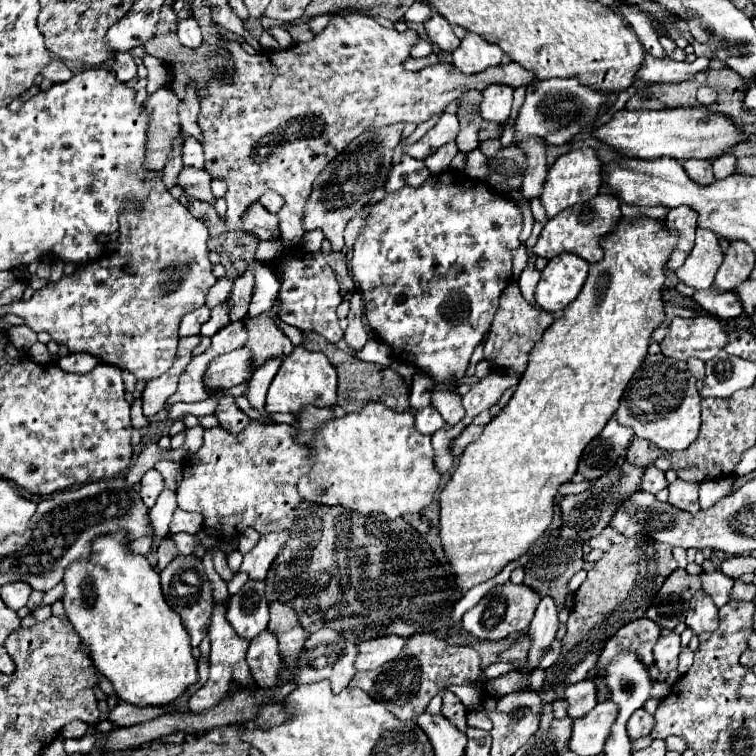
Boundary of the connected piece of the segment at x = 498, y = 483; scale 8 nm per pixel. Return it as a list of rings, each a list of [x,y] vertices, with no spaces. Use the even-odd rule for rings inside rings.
[[[620,217],[614,229],[600,239],[604,259],[590,265],[588,279],[578,299],[566,307],[562,317],[542,333],[540,341],[536,341],[530,351],[528,367],[508,405],[502,407],[484,427],[482,435],[464,449],[452,479],[440,493],[440,539],[462,593],[492,579],[510,561],[524,555],[548,529],[554,515],[558,485],[572,479],[584,447],[616,413],[628,381],[648,353],[652,333],[664,323],[660,291],[666,279],[666,263],[676,241],[676,231],[668,229],[660,219]]]

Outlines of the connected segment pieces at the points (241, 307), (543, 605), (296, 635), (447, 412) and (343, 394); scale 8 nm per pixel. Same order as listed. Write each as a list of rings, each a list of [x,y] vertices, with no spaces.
[[[254,261],[246,272],[234,282],[234,287],[229,299],[229,316],[231,322],[241,321],[247,316],[249,303],[251,301],[252,290],[254,287],[254,264],[267,262]]]
[[[542,597],[536,609],[536,615],[530,623],[528,633],[532,635],[532,647],[528,653],[528,661],[522,669],[534,671],[538,665],[538,659],[542,655],[542,651],[554,641],[556,629],[558,629],[558,613],[556,613],[556,603],[552,597]]]
[[[274,601],[270,603],[270,623],[268,629],[276,635],[278,639],[278,651],[282,655],[282,659],[290,661],[294,659],[306,641],[306,631],[302,629],[302,625],[298,623],[296,611],[290,609],[288,605]]]
[[[436,391],[432,393],[432,403],[430,403],[448,425],[454,425],[466,417],[466,411],[462,407],[462,397],[454,391]]]
[[[304,331],[302,347],[306,347],[308,351],[322,351],[330,359],[330,363],[336,367],[336,371],[338,371],[338,405],[346,413],[356,411],[358,407],[362,407],[368,401],[382,403],[382,405],[396,409],[396,411],[406,411],[406,395],[410,395],[410,391],[404,385],[404,381],[400,379],[400,375],[396,375],[396,371],[392,371],[390,367],[360,361],[358,357],[340,351],[334,343],[322,339],[322,335],[318,335],[314,331]]]

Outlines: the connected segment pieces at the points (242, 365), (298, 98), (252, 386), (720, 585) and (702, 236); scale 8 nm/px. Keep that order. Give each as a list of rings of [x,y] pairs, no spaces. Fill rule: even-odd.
[[[240,347],[212,359],[204,371],[202,381],[208,391],[216,391],[240,385],[248,381],[250,375],[250,351],[244,351],[244,347]]]
[[[346,13],[334,15],[328,27],[312,41],[296,43],[294,47],[282,51],[262,49],[250,55],[236,41],[224,41],[226,51],[234,57],[236,69],[226,79],[208,79],[206,93],[200,97],[198,125],[202,129],[202,147],[206,157],[204,169],[212,179],[222,179],[228,187],[224,199],[228,203],[226,223],[230,231],[240,231],[242,211],[246,211],[250,203],[258,201],[266,189],[272,189],[284,197],[284,207],[278,211],[282,243],[286,247],[300,243],[304,235],[300,215],[304,203],[308,201],[308,187],[318,173],[366,129],[374,125],[392,125],[398,121],[422,123],[430,119],[430,115],[442,113],[444,107],[456,101],[466,89],[484,91],[490,85],[508,85],[516,89],[534,79],[534,73],[526,71],[518,63],[496,65],[472,75],[462,73],[452,63],[438,63],[420,71],[406,71],[404,61],[410,57],[410,49],[418,40],[416,31],[410,27],[400,33],[396,29],[378,25],[372,17]]]
[[[270,359],[270,363],[264,363],[262,369],[254,371],[252,379],[248,381],[248,403],[252,405],[254,411],[258,411],[262,415],[260,423],[266,423],[266,409],[264,409],[264,399],[266,399],[266,391],[270,387],[270,381],[274,379],[276,371],[278,371],[280,363],[278,359]]]
[[[720,571],[714,573],[702,573],[702,589],[708,591],[708,595],[714,599],[716,607],[724,607],[730,601],[730,591],[734,587],[734,579],[726,577]]]
[[[696,229],[696,245],[684,265],[676,269],[676,277],[694,289],[708,289],[720,265],[722,251],[718,237],[708,229]]]

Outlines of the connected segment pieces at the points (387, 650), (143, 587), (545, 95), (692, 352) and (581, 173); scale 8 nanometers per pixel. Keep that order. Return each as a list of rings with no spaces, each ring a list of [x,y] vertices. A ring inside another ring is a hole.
[[[388,635],[388,637],[376,637],[370,641],[362,641],[358,643],[358,659],[354,663],[354,667],[358,671],[372,671],[378,669],[380,665],[392,661],[398,657],[398,653],[402,651],[402,645],[406,641],[398,635]]]
[[[124,531],[100,535],[92,541],[90,559],[72,563],[64,571],[62,603],[74,631],[88,649],[96,669],[114,685],[116,695],[132,705],[168,705],[182,695],[182,691],[198,681],[196,661],[190,653],[190,635],[182,627],[176,611],[168,607],[160,591],[160,577],[150,567],[144,555],[132,553]]]
[[[548,79],[548,81],[532,81],[520,115],[516,119],[516,141],[526,135],[538,135],[548,145],[564,145],[570,143],[572,137],[586,125],[596,119],[598,107],[608,101],[606,93],[586,89],[578,83],[578,79]]]
[[[700,315],[696,319],[676,317],[660,347],[662,353],[672,359],[686,361],[690,357],[698,357],[708,361],[724,349],[726,343],[728,335],[722,331],[720,321],[712,315]]]
[[[586,147],[586,149],[570,151],[570,153],[566,153],[566,155],[560,155],[560,157],[556,159],[556,163],[550,167],[548,177],[546,177],[546,181],[544,181],[542,195],[540,195],[540,203],[542,203],[544,209],[546,209],[546,217],[552,219],[552,217],[556,217],[562,209],[592,199],[592,197],[598,193],[600,183],[602,183],[600,171],[602,171],[602,163],[598,161],[596,153],[594,153],[592,149],[588,149],[588,147]]]

